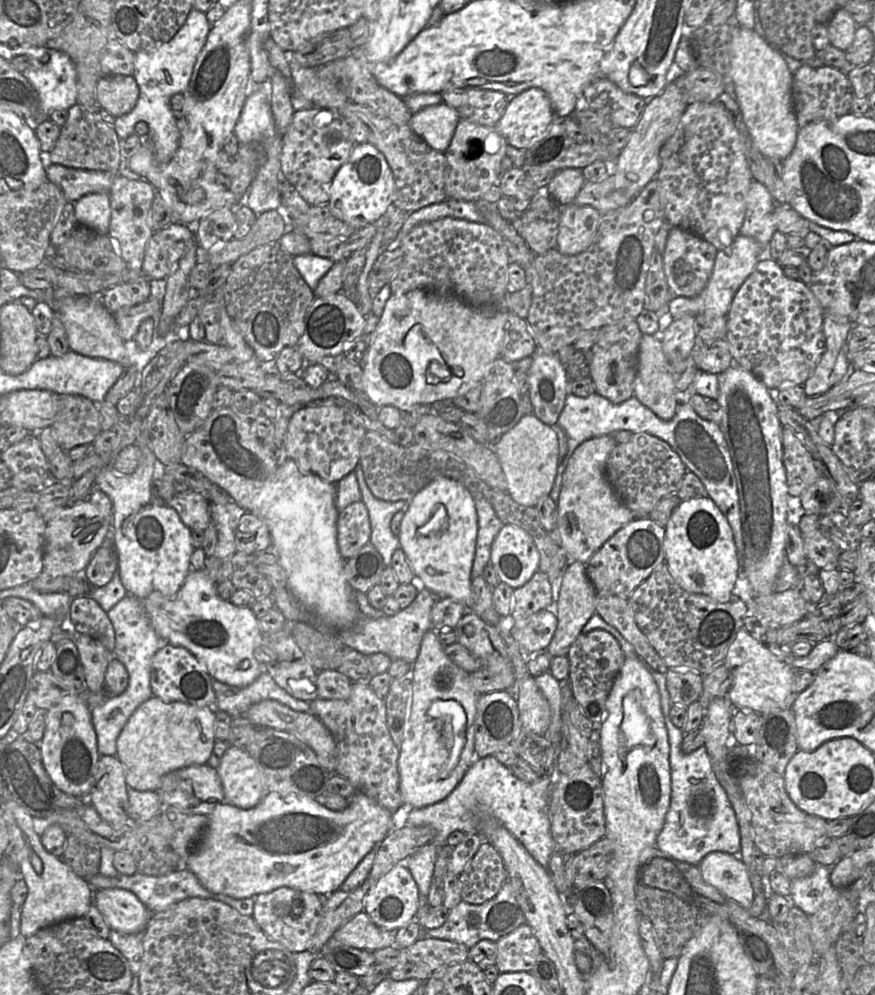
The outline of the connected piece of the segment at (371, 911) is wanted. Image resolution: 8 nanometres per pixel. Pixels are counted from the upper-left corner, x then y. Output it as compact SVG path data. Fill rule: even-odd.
M398 863L381 876L364 898L364 911L381 929L396 931L415 918L420 892L412 873L404 863Z

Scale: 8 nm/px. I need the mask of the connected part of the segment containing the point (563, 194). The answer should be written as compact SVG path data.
M567 168L555 174L547 190L558 205L566 206L575 200L585 182L582 169Z

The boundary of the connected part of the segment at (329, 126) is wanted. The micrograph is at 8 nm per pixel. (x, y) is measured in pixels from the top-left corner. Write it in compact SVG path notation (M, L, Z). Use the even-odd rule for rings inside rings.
M312 108L297 110L282 135L280 168L282 175L311 207L327 205L329 185L336 172L348 160L355 142L351 125L337 109Z

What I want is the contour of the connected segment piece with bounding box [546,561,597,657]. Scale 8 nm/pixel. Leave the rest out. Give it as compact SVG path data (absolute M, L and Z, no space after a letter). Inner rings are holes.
M570 561L560 588L557 606L558 625L554 636L546 651L553 657L567 655L569 647L582 633L582 629L589 619L596 613L597 590L587 576L585 564Z

